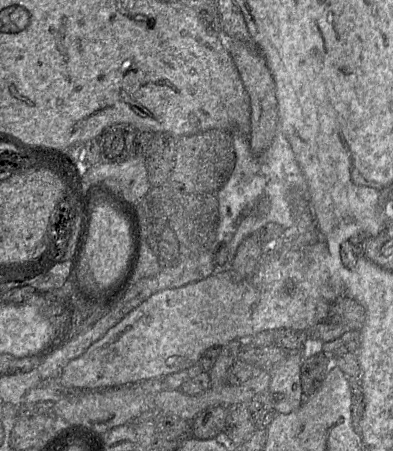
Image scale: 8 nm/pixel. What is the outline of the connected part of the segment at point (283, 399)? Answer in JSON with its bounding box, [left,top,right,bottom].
[269,352,304,414]

